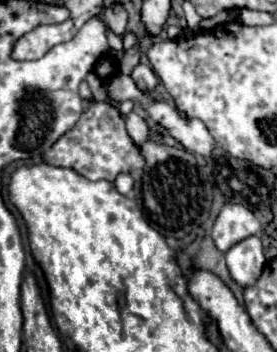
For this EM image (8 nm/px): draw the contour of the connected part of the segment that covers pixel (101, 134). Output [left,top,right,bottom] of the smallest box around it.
[45,100,145,182]

